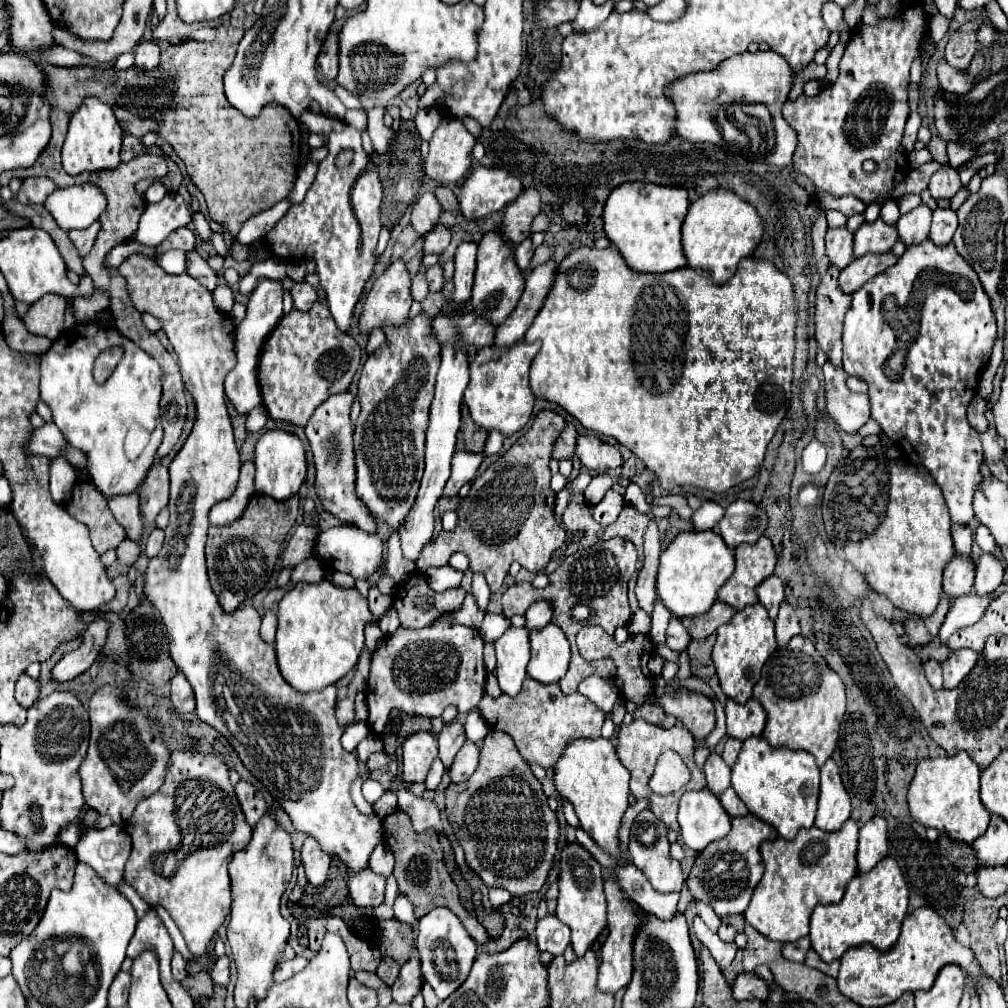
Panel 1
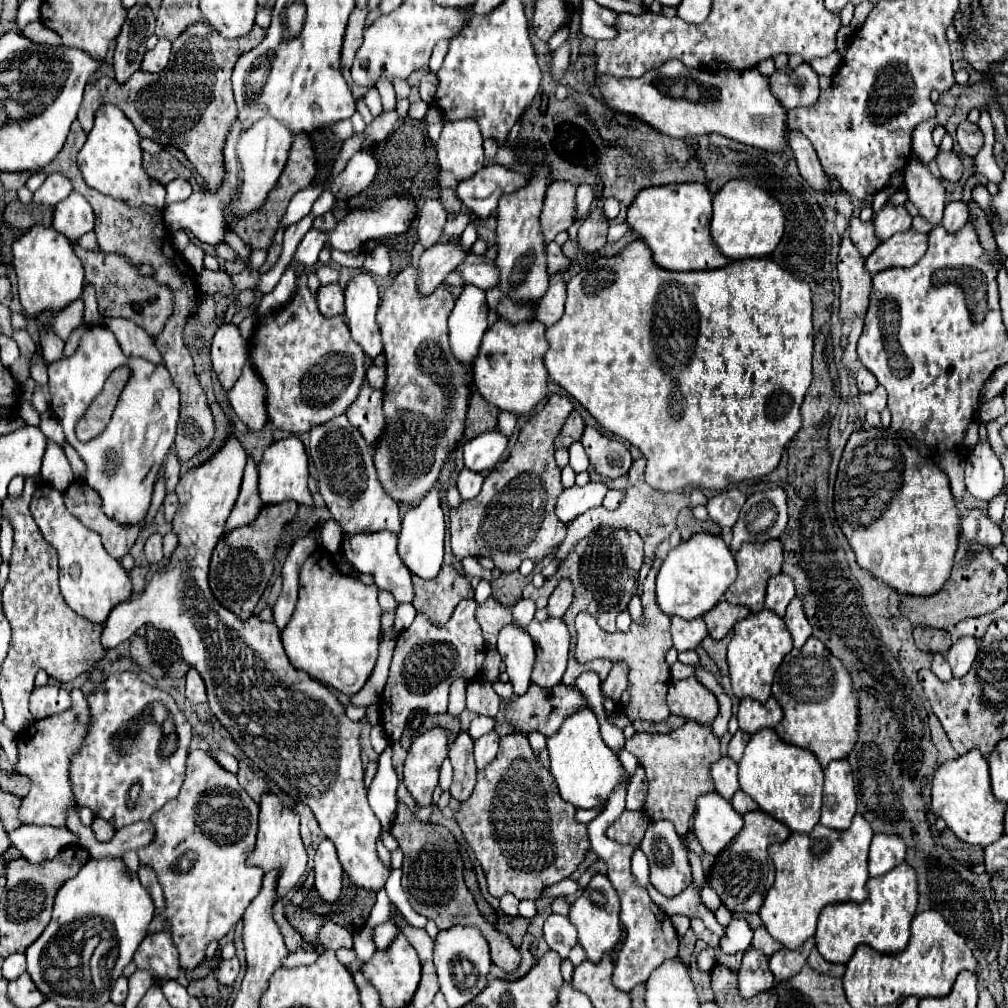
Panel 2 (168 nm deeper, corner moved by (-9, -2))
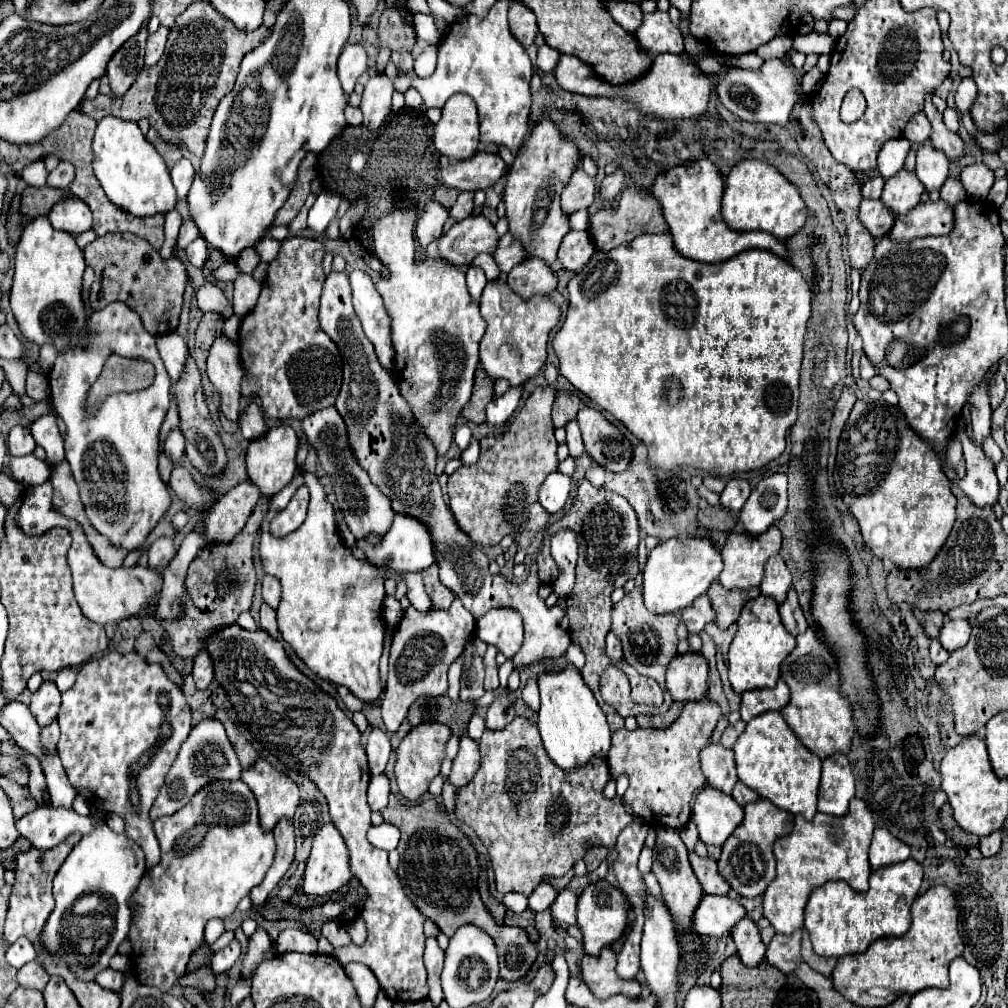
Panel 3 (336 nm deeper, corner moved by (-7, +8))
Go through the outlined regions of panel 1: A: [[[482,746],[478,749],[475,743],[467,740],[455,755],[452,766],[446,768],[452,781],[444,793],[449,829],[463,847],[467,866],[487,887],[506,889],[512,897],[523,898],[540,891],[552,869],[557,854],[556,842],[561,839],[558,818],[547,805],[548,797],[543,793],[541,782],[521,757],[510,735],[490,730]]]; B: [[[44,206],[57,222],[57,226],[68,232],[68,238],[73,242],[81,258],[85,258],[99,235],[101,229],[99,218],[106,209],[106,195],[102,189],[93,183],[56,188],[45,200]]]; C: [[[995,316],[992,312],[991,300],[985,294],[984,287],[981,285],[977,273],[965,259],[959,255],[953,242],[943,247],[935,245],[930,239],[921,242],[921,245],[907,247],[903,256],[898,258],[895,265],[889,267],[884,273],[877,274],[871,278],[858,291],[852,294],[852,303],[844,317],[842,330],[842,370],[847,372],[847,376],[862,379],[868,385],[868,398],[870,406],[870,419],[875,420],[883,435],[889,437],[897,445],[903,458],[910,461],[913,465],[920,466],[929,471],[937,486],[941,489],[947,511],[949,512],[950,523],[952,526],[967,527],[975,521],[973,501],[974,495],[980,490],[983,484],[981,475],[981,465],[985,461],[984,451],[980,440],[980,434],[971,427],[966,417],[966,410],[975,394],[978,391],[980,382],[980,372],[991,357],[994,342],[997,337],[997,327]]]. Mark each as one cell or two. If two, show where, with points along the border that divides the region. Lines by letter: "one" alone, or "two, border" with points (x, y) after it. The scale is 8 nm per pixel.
A: two, border (480, 749), (476, 767), (470, 777), (464, 781), (452, 783)
B: two, border (98, 221), (95, 220), (85, 228), (73, 228), (68, 232)
C: one

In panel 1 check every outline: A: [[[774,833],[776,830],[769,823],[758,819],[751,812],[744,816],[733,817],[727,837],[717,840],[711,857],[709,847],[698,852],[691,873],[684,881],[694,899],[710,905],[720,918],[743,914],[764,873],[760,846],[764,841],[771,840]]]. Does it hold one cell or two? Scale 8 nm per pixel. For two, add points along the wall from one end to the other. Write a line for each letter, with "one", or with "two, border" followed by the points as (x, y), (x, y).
A: one

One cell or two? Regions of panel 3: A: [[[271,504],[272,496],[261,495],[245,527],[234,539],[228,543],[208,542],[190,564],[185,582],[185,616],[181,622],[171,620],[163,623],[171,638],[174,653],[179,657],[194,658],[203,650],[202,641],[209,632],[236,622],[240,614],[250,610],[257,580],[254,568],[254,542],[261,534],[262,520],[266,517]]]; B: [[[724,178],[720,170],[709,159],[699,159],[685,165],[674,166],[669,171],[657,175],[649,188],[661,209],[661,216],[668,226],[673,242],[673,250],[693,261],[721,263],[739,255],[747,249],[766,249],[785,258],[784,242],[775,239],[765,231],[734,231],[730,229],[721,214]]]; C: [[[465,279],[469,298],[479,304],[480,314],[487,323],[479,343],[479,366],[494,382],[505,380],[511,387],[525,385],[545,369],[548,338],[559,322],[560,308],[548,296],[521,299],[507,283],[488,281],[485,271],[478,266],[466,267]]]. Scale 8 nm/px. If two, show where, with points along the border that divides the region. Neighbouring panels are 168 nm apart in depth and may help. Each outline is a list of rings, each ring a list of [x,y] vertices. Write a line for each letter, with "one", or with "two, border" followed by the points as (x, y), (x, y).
A: one
B: one
C: two, border (489, 281), (483, 289), (479, 304)

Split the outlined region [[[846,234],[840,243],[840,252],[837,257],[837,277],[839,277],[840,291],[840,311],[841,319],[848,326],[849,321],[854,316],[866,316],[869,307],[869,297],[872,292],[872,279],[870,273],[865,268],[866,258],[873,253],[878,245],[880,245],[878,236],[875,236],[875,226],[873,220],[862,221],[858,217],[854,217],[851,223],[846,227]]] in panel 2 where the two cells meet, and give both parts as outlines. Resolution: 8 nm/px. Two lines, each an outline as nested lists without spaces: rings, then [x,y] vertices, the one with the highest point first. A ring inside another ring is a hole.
[[[854,217],[848,226],[850,239],[855,247],[859,249],[864,258],[869,257],[880,245],[878,236],[875,236],[873,220],[862,221],[858,217]]]
[[[849,226],[845,233],[837,257],[837,277],[841,285],[839,314],[848,326],[854,316],[866,316],[873,276],[865,268],[866,258],[850,239]]]

